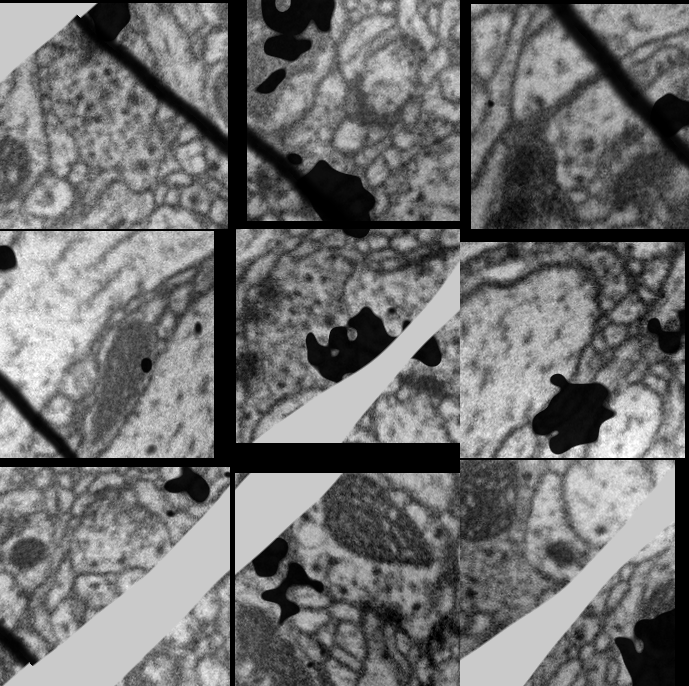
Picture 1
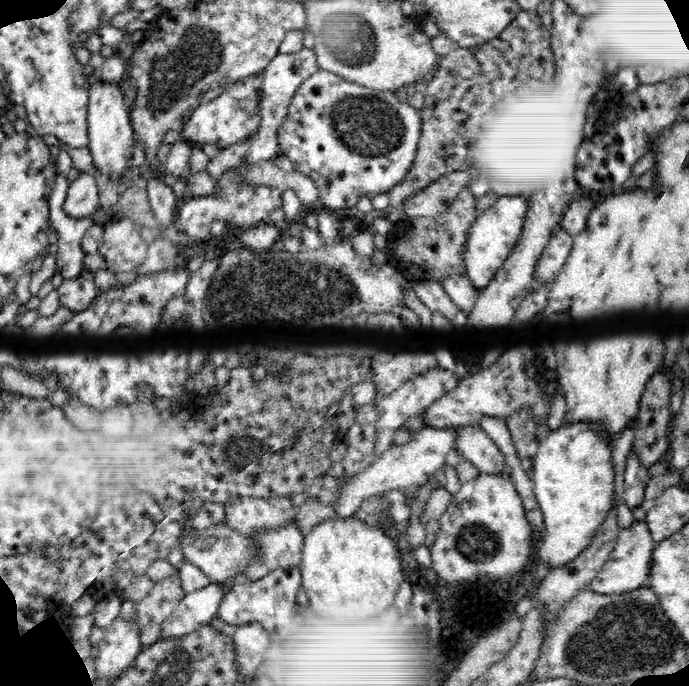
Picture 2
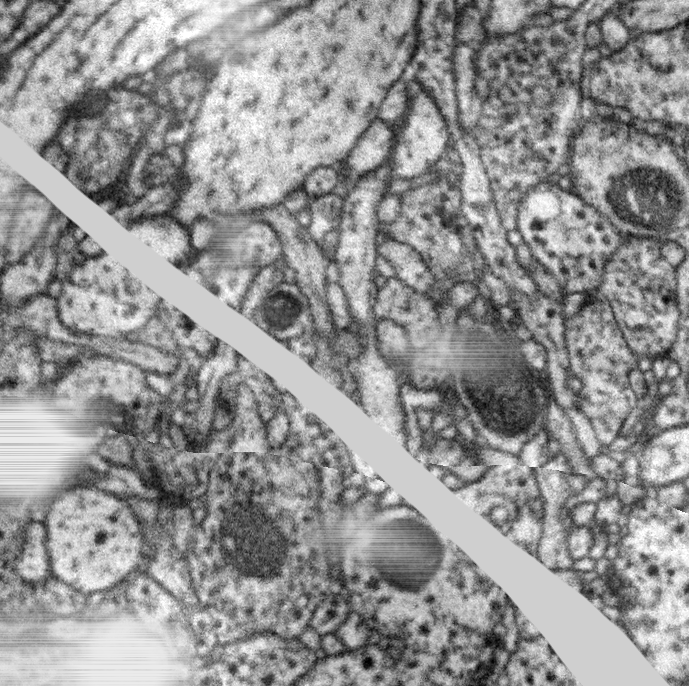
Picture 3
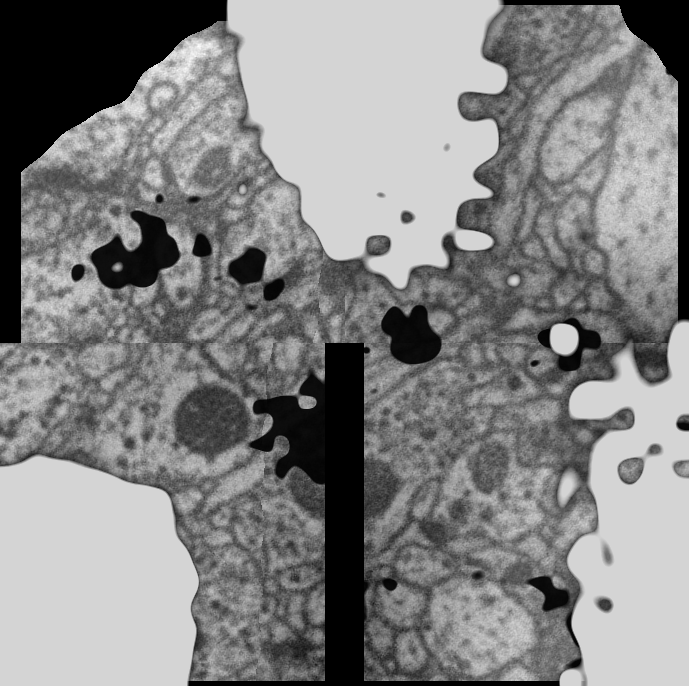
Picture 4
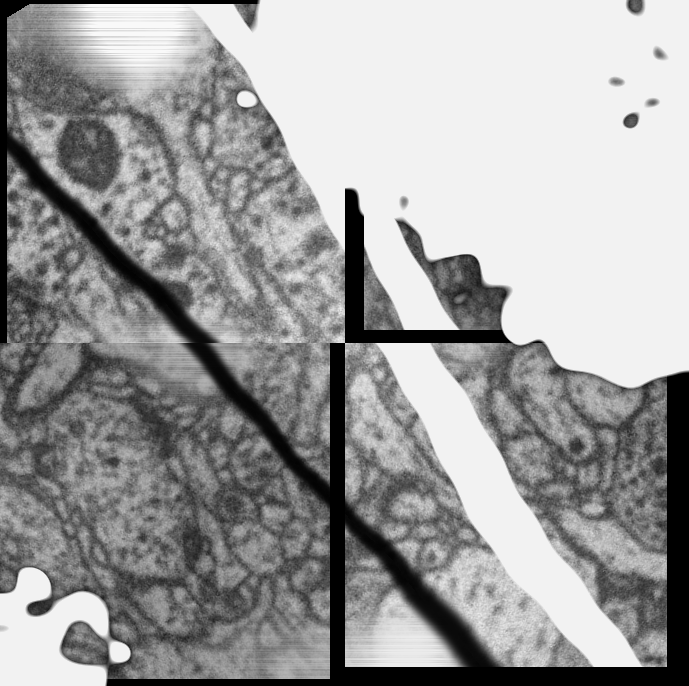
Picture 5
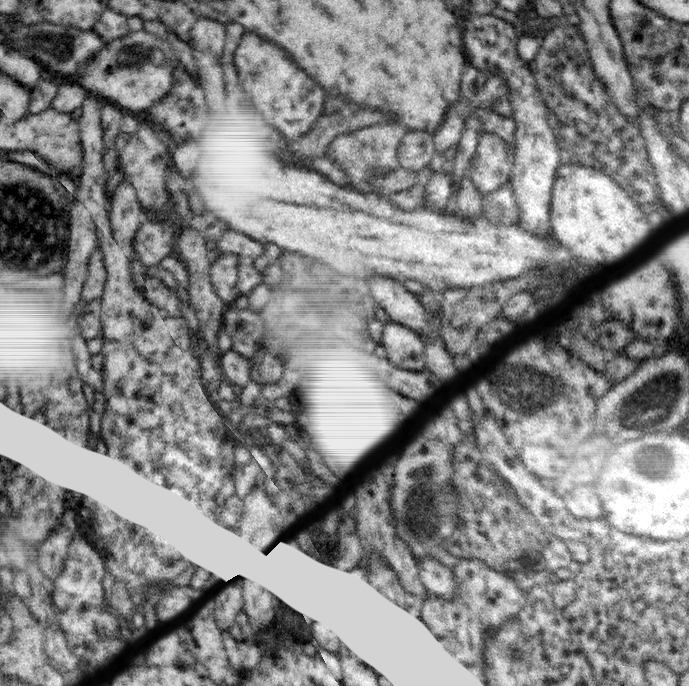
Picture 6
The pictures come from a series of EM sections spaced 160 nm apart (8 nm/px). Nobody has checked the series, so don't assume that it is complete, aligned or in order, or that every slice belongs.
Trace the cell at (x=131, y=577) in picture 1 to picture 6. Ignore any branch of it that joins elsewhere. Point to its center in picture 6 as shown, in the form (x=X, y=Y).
(x=405, y=349)

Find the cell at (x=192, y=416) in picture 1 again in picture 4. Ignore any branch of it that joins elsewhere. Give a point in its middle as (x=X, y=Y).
(x=669, y=221)

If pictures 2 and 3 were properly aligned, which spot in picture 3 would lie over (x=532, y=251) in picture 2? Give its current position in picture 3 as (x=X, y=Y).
(x=392, y=136)

